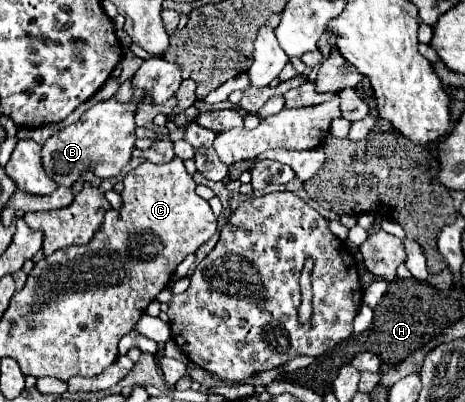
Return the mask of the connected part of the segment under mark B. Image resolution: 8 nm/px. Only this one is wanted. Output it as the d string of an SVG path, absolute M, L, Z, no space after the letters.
M114 97L92 105L76 123L54 133L42 147L42 163L46 173L58 183L72 187L78 175L92 171L100 179L118 177L120 171L128 165L134 149L134 115L136 115L138 99L128 103L120 103Z

